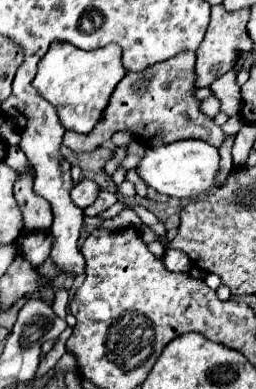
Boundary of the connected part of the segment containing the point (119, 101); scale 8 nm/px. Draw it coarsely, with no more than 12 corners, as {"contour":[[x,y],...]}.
{"contour":[[177,54],[117,84],[89,152],[129,130],[145,148],[225,134],[195,98],[195,54]]}

